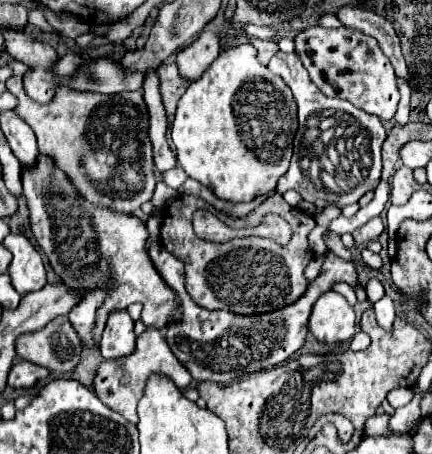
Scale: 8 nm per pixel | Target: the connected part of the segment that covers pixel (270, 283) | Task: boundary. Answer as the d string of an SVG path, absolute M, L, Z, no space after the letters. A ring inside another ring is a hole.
M273 193L253 213L277 213L279 217L283 217L293 229L291 241L287 245L277 245L261 237L241 237L231 239L229 243L211 243L199 239L193 231L191 219L197 209L209 209L217 215L223 215L201 197L179 195L165 209L161 225L161 243L163 247L167 247L167 251L171 251L171 255L185 263L185 289L197 305L211 311L225 309L241 315L251 315L285 307L305 293L307 279L303 271L313 255L307 245L307 235L315 227L313 217L309 217L301 209L291 207L279 193Z

